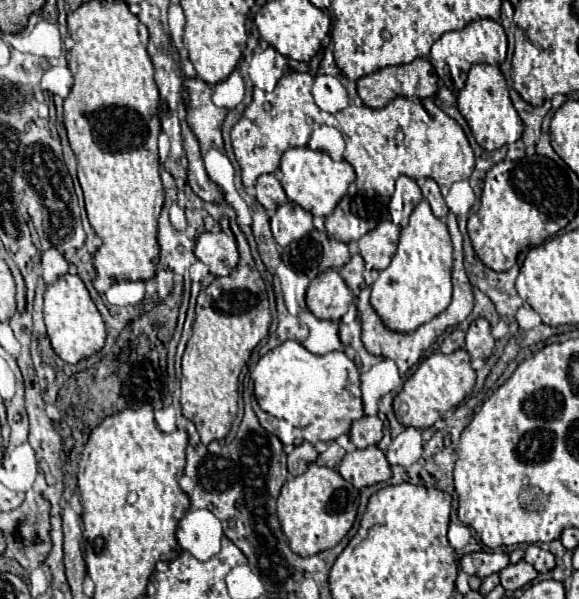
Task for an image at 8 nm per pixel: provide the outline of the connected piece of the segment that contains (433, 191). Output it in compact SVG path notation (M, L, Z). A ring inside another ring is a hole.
M427 178L427 180L423 182L421 192L423 192L423 198L431 204L433 214L435 214L437 218L447 218L449 208L445 206L445 200L443 200L443 196L441 196L441 192L439 192L439 186L437 186L437 182L435 182L433 178Z

